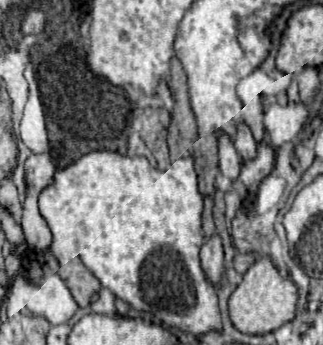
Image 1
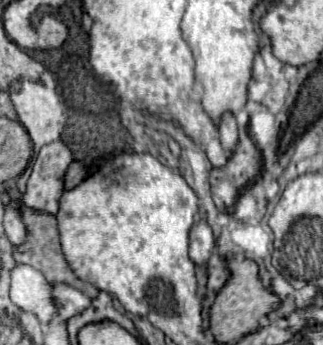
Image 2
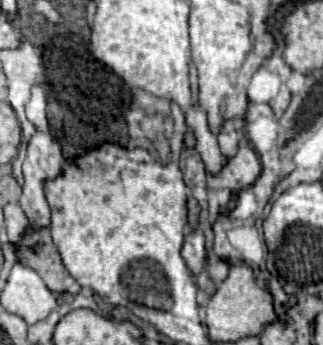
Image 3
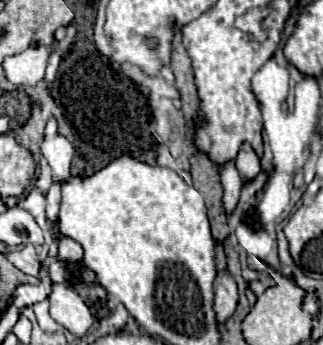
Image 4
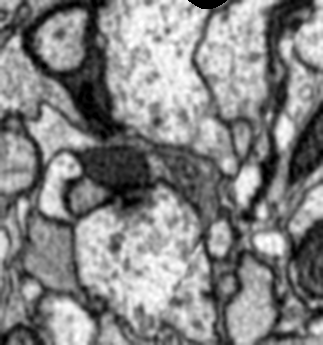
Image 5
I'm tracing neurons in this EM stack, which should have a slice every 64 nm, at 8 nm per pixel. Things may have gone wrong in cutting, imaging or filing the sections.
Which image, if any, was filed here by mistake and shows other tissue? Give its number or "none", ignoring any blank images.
none

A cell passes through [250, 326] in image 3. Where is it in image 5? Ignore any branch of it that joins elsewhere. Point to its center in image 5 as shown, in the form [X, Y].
[250, 315]

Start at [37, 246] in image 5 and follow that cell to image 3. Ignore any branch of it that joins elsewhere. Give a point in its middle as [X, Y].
[36, 249]

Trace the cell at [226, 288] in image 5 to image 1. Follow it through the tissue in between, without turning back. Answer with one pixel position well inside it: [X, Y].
[243, 261]

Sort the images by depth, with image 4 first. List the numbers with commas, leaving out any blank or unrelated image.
4, 1, 3, 2, 5

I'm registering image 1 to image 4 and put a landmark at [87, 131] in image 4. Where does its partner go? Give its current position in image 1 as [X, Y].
[61, 118]

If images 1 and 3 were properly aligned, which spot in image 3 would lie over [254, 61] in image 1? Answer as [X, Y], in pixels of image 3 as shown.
[263, 56]

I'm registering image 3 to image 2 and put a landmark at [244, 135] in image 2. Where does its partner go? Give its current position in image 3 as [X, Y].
[240, 133]

